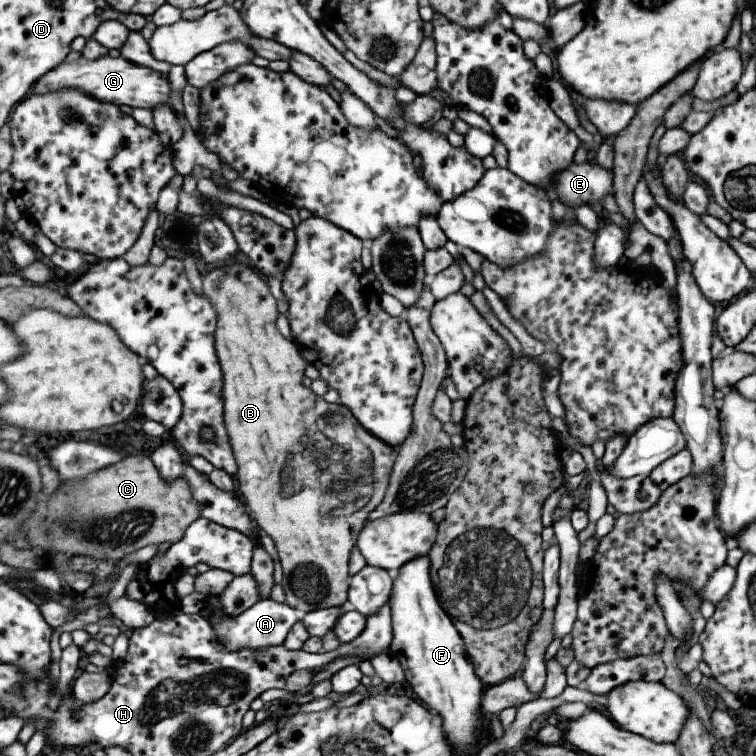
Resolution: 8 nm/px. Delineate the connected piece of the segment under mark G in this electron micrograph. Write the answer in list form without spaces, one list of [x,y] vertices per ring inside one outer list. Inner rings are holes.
[[[110,55],[93,61],[83,56],[73,61],[62,61],[54,69],[45,72],[35,82],[32,93],[45,95],[62,89],[76,89],[92,98],[97,98],[100,102],[149,111],[162,103],[169,104],[171,91],[167,76],[162,76],[149,68],[138,66],[121,56],[113,58]]]

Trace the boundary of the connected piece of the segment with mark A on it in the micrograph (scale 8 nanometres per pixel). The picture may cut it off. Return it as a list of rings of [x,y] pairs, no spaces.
[[[272,598],[260,599],[237,617],[222,613],[209,614],[209,621],[215,637],[229,650],[265,649],[282,645],[295,622],[302,621],[305,614],[292,608],[288,603],[279,603]]]

